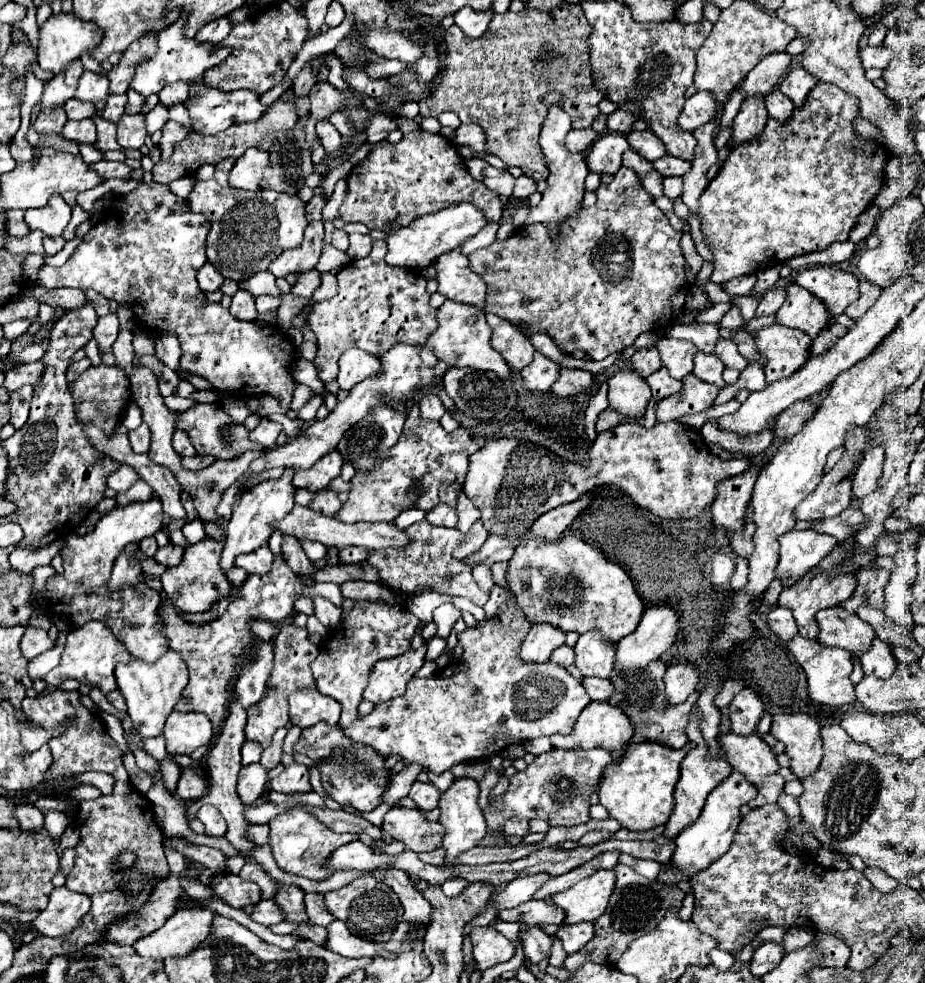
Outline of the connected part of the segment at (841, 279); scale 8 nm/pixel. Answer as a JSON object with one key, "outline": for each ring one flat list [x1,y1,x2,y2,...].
{"outline":[[819,266,807,268,797,272,795,282,817,296,831,316,839,316,845,308,857,300,859,296,859,282,851,272,833,268,833,266]]}

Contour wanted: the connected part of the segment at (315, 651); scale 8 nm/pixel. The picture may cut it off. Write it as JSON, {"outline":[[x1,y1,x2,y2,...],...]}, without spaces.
{"outline":[[285,624,281,626,277,638,275,638,275,668,269,676,267,688,263,698,247,710,247,726,245,726,245,738,259,742,263,748,271,744,271,738,277,728,287,726,289,716,287,716,287,696,293,690,301,688,315,688,315,680,311,674,311,662,319,656,319,646,315,646,309,640,307,628,297,628,295,624]]}

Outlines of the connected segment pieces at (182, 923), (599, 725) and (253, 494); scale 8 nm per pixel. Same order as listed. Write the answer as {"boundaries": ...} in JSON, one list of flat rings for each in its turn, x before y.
{"boundaries":[[[203,906,179,908,159,930,143,936,133,948,147,958,163,960,167,956,185,956,209,934,213,912]],[[591,702,581,716,569,736,553,734,551,744,555,748,605,748,619,750,633,736,633,724,629,718,607,702]],[[283,468,283,476,279,480,263,480,261,484,253,486,251,490,247,490,243,494,243,498,239,500,239,504,233,510,233,516,227,524,227,542,221,554,221,568,223,572,227,572,229,568,233,568,233,560,237,554,243,552,253,552,255,548,259,548,261,544,265,544,273,532,271,522,273,520,281,520,291,508,293,508,293,496,295,496,295,486,291,484,295,470,293,468]]]}

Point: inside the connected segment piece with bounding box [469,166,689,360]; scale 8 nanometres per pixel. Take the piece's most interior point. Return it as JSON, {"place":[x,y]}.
{"place":[616,269]}

